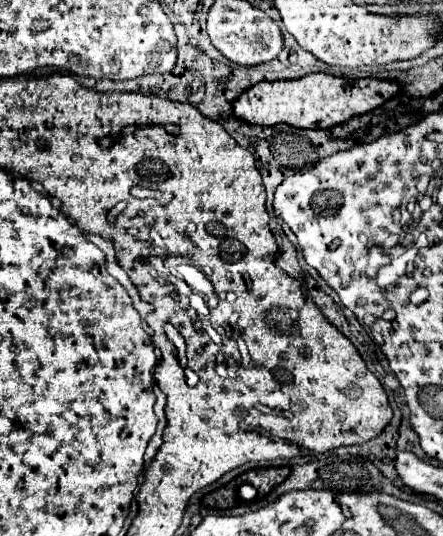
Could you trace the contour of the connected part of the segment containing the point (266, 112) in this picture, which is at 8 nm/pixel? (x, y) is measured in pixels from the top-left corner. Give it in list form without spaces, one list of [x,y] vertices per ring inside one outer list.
[[[317,72],[295,80],[273,80],[273,82],[263,80],[251,86],[237,98],[237,102],[233,102],[233,114],[235,118],[257,126],[289,124],[295,128],[331,128],[335,124],[347,122],[353,116],[379,108],[385,100],[389,100],[397,92],[399,92],[397,82],[379,78],[347,80]]]

